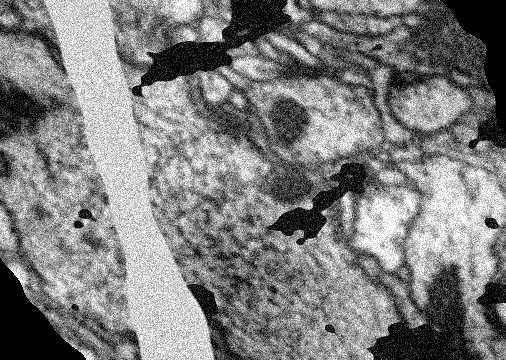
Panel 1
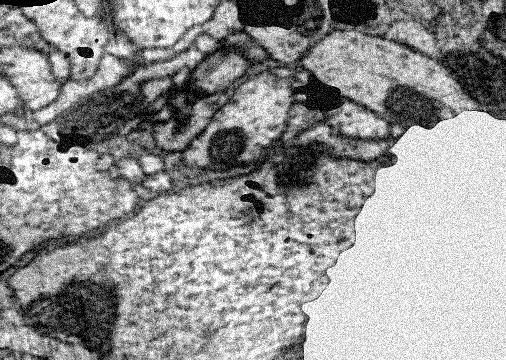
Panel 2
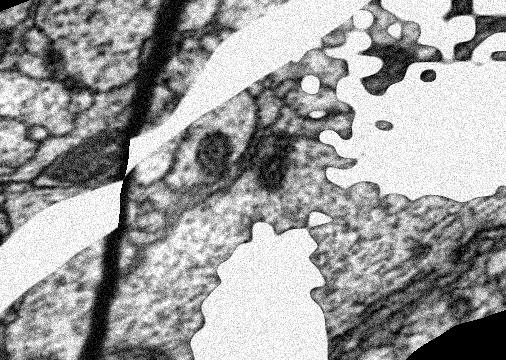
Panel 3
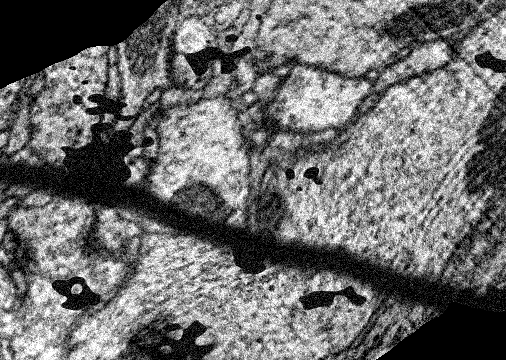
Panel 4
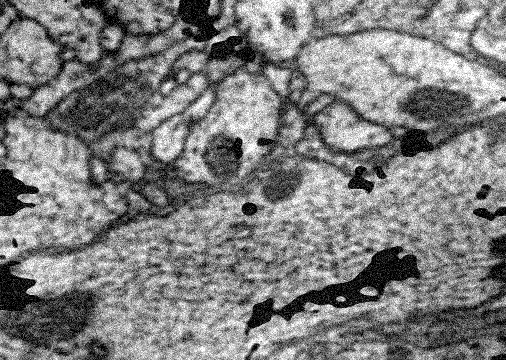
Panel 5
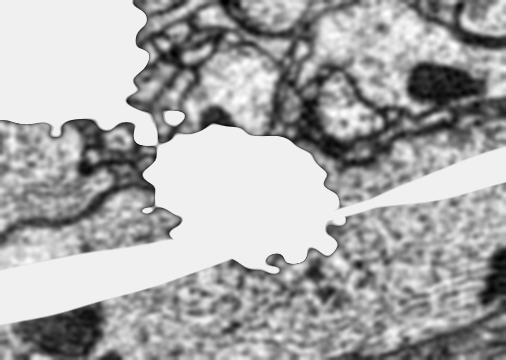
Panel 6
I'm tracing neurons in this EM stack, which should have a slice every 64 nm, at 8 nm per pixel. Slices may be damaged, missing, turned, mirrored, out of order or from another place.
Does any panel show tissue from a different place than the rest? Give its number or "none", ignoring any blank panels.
none

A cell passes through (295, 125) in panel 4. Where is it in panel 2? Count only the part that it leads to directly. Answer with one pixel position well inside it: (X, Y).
(348, 120)

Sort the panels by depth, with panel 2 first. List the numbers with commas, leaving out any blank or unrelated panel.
2, 3, 5, 6, 1, 4

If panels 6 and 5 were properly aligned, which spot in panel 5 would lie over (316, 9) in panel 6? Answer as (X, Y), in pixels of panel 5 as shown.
(313, 38)

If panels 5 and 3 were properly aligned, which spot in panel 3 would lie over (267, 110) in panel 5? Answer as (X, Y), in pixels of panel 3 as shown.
(241, 102)

